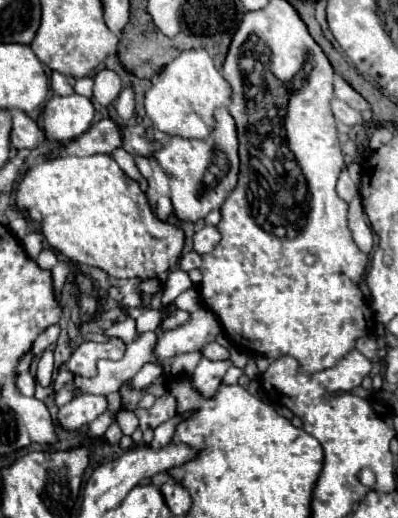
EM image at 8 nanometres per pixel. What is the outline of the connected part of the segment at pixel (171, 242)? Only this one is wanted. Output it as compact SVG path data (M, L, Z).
M108 154L56 156L30 166L18 182L16 208L40 224L52 250L70 262L98 266L114 278L152 278L170 272L182 254L184 232L160 222L138 182L120 170Z

